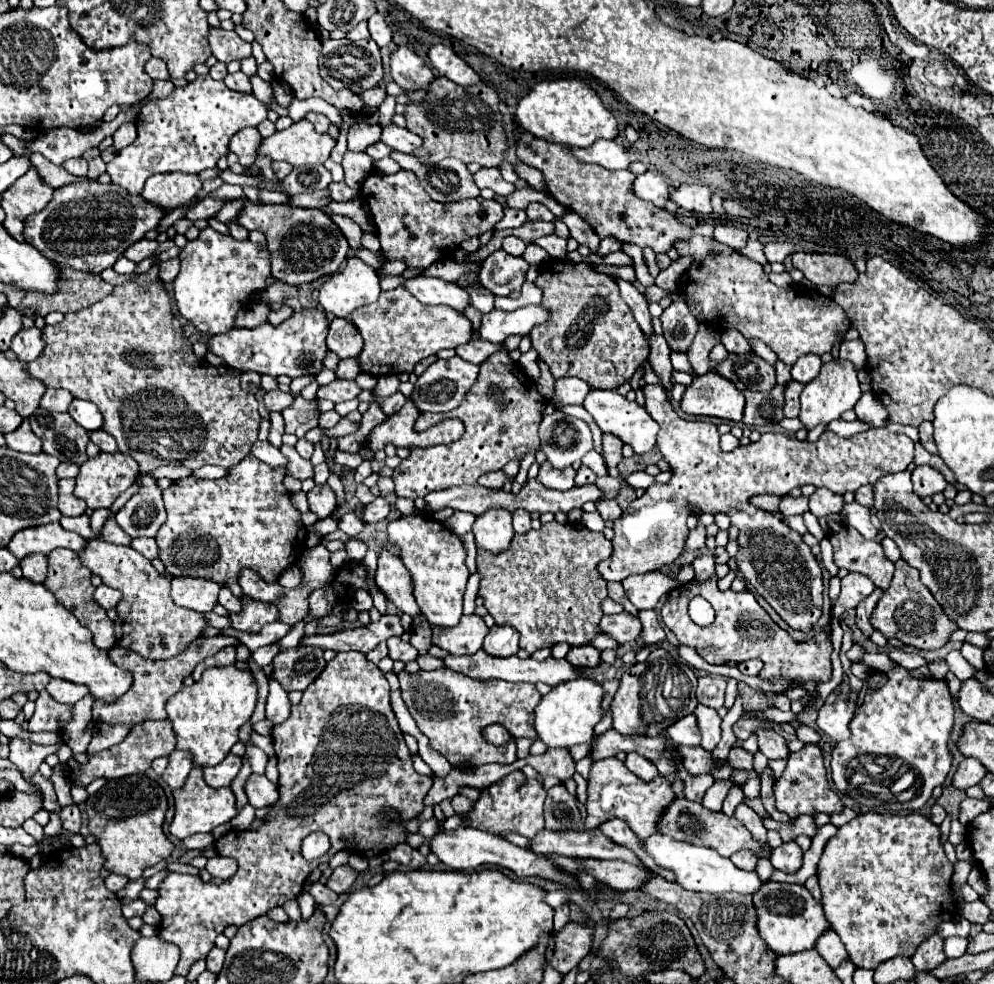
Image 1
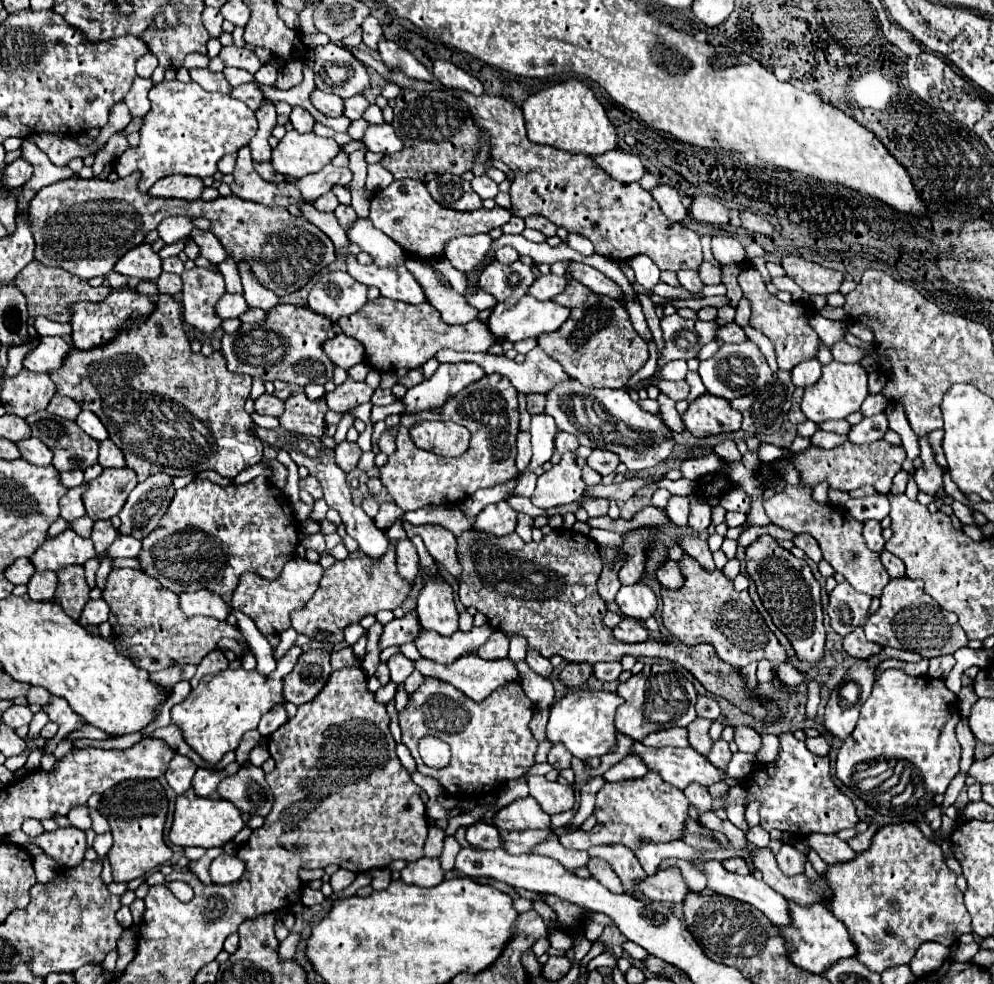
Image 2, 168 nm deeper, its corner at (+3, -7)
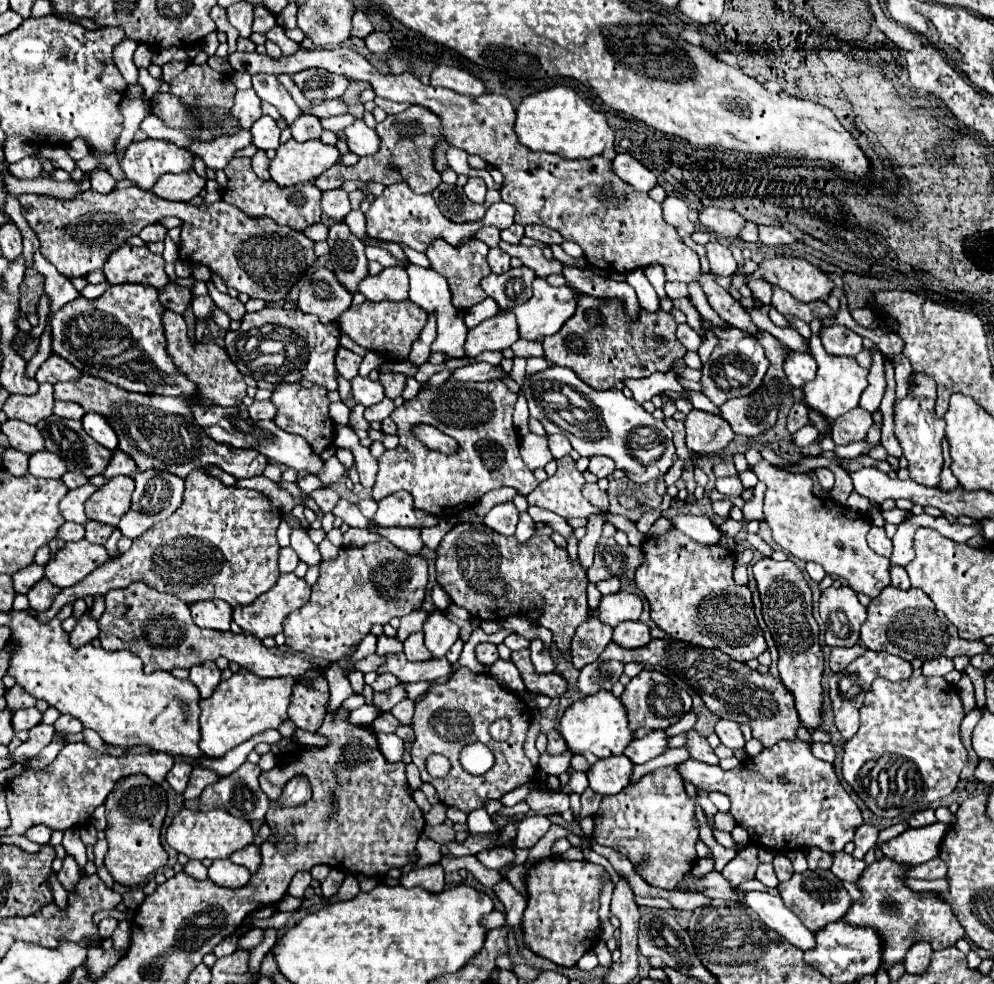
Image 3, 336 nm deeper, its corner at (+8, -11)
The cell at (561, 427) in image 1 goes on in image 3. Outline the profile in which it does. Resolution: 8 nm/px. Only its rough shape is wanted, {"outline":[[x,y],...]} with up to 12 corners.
{"outline":[[562,434],[548,436],[550,452],[556,460],[572,450]]}

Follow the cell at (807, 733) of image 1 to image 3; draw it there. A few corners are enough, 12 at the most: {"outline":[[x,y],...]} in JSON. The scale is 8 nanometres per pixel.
{"outline":[[812,742],[814,756],[834,762],[832,744]]}

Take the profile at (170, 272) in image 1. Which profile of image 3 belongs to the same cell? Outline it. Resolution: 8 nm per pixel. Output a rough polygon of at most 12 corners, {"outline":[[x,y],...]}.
{"outline":[[172,282],[160,292],[166,310],[184,314],[192,302],[188,288]]}

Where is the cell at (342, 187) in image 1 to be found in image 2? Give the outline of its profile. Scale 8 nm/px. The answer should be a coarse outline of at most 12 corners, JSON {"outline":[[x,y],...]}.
{"outline":[[339,204],[335,216],[347,230],[355,220],[353,206]]}

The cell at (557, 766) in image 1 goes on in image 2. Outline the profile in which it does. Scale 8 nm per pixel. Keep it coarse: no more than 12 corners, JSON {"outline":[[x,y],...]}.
{"outline":[[555,744],[549,764],[555,770],[571,768],[571,752]]}

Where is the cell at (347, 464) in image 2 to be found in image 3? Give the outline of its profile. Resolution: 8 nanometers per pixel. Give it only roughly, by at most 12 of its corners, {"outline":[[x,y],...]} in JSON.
{"outline":[[336,456],[318,472],[322,486],[330,486],[346,474]]}

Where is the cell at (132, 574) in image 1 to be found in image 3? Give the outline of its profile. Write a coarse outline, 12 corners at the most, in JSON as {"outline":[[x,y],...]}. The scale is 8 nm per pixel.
{"outline":[[146,584],[110,590],[104,650],[144,672],[220,656],[264,678],[306,678],[314,660],[252,634],[214,632]]}

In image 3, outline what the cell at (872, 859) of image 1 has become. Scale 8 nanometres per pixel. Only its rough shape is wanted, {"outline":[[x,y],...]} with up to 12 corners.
{"outline":[[882,858],[866,868],[862,900],[844,916],[874,926],[884,962],[902,962],[916,942],[934,950],[964,938],[930,892],[908,890]]}

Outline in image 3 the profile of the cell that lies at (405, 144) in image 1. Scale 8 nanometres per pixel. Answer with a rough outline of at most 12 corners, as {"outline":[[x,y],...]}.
{"outline":[[364,120],[344,128],[348,150],[358,156],[378,152],[378,136]]}

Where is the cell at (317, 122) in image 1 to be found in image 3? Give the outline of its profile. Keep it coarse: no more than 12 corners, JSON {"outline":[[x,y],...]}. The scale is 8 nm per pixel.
{"outline":[[254,74],[256,94],[292,124],[300,108],[270,74]]}

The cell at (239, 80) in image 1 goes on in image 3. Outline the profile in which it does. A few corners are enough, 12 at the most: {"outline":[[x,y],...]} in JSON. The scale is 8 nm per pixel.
{"outline":[[252,88],[236,92],[232,116],[248,130],[262,116]]}

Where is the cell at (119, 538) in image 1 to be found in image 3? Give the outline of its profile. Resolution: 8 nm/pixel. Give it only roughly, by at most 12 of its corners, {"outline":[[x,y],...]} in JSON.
{"outline":[[88,520],[86,540],[106,544],[114,526]]}

